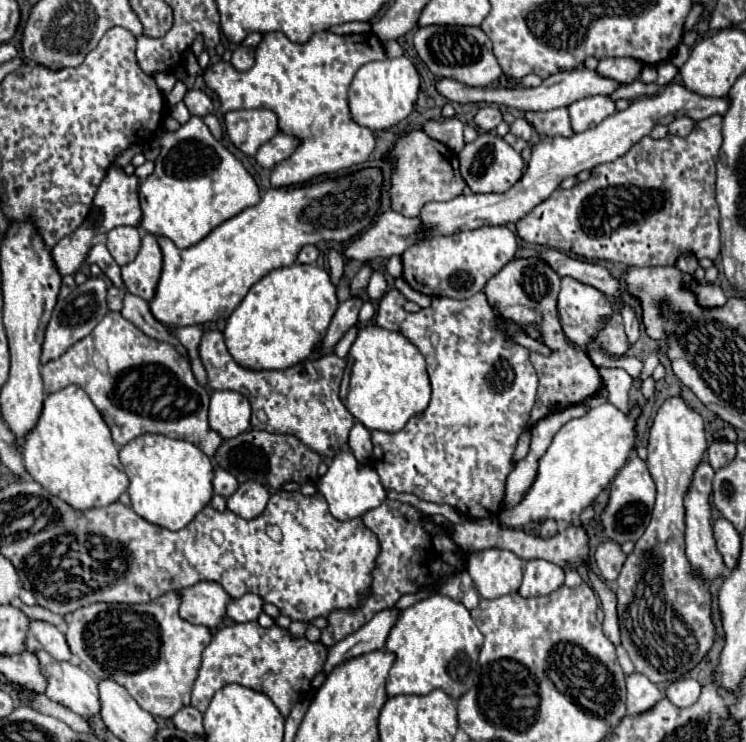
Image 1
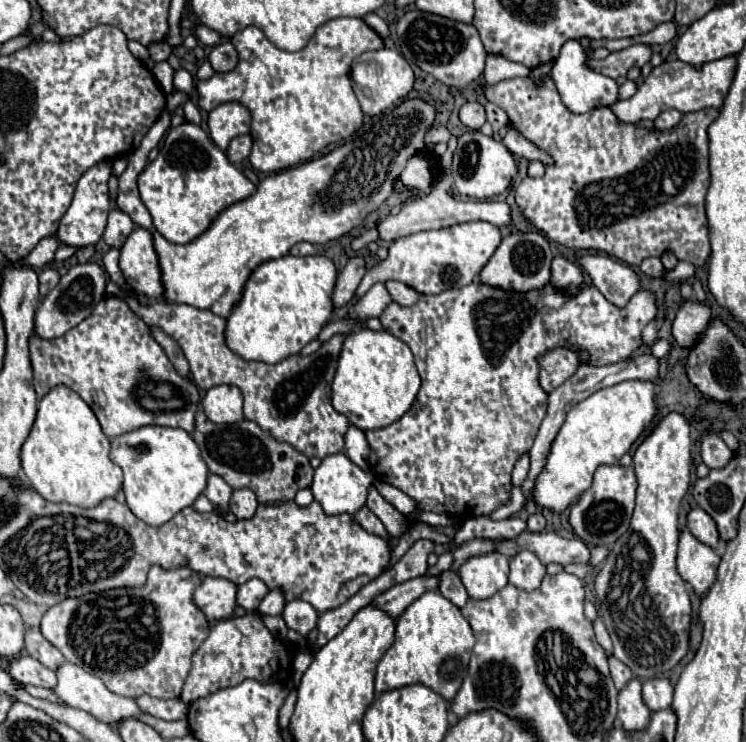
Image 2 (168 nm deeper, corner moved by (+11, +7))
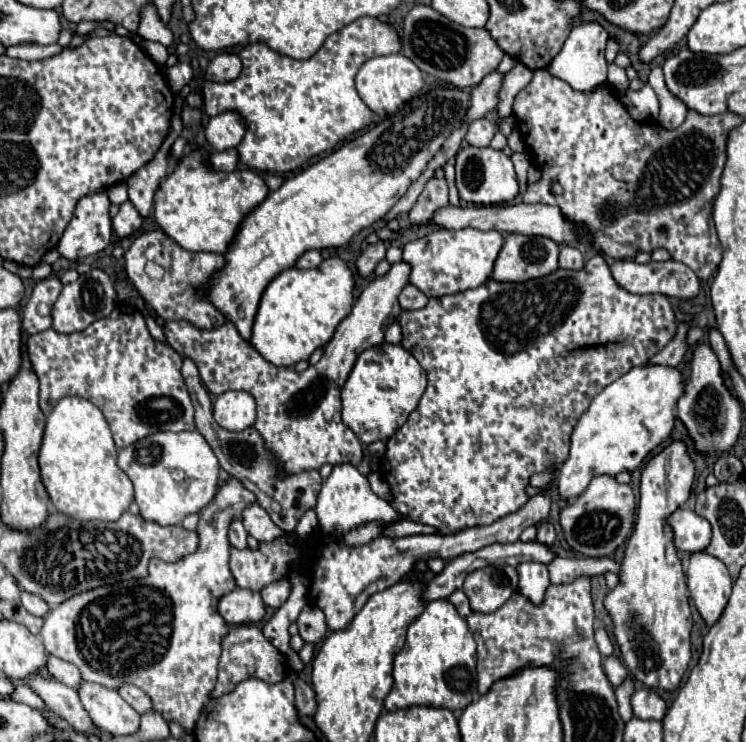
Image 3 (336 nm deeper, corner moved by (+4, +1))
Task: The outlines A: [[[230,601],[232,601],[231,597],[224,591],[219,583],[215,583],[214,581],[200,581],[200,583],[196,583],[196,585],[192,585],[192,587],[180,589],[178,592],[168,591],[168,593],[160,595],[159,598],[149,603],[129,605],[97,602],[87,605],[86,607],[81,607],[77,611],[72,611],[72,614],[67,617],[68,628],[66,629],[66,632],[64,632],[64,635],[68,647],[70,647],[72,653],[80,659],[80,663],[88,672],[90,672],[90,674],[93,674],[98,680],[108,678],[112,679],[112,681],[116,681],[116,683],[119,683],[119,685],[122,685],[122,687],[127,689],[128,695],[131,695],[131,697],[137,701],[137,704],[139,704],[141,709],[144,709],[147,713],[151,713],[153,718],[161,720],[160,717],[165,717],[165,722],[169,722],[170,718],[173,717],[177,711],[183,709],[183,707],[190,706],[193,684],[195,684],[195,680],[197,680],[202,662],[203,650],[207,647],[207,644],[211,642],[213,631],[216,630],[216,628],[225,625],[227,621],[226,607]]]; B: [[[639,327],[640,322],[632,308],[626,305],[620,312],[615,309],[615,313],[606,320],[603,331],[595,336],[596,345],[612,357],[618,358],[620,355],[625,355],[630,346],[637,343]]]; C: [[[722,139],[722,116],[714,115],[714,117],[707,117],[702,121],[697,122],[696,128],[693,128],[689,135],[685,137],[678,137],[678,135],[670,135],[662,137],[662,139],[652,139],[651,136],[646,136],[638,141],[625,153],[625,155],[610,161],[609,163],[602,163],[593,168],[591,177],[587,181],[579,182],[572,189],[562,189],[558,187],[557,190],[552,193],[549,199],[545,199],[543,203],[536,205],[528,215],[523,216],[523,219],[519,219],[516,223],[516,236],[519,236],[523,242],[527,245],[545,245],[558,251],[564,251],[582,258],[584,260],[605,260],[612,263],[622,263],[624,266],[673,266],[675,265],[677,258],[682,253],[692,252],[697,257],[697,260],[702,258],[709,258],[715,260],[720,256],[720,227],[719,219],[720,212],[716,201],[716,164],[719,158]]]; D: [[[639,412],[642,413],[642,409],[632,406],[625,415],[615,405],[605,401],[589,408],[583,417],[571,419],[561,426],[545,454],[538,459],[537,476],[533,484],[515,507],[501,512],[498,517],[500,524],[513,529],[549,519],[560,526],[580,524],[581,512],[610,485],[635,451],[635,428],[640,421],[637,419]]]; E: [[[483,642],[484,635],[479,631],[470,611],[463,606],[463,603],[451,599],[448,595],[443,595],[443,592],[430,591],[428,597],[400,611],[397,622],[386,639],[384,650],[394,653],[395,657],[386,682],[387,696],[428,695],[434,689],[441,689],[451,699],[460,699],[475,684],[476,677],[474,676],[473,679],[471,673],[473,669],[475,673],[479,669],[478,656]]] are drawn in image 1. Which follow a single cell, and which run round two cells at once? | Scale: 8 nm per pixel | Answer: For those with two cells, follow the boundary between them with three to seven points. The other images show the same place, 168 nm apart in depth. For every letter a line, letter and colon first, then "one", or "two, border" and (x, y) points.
A: two, border (178, 592), (178, 614), (183, 619), (195, 624), (202, 624), (212, 631)
B: two, border (620, 312), (623, 330), (630, 345)
C: one
D: one
E: one

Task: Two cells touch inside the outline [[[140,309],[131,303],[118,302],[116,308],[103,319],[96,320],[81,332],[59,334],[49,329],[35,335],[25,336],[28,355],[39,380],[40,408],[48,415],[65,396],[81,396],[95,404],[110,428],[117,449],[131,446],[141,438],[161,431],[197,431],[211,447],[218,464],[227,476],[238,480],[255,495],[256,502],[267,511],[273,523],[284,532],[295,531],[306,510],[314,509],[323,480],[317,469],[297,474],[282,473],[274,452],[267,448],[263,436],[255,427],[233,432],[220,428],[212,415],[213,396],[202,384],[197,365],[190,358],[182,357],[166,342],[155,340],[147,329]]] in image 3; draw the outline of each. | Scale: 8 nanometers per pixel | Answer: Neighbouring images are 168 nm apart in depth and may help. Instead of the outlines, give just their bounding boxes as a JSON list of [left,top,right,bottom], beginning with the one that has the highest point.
[[25,302,196,449],[181,357,324,532]]

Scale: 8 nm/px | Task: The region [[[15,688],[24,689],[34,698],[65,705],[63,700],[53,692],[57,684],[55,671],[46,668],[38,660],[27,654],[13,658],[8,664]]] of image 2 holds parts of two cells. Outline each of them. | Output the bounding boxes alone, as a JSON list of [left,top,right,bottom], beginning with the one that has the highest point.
[[8,654,57,689],[13,679,65,705]]

